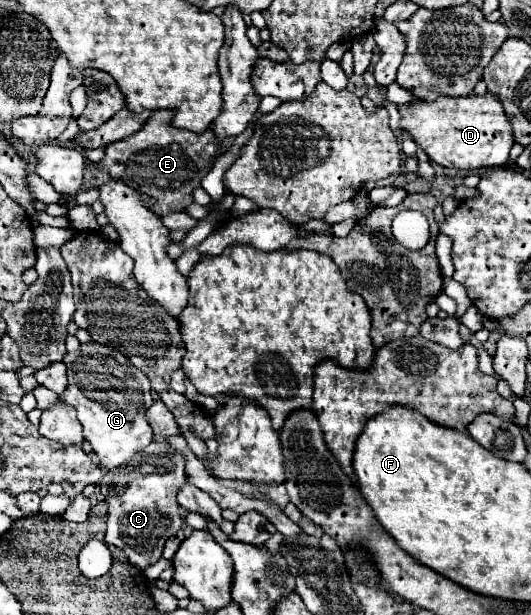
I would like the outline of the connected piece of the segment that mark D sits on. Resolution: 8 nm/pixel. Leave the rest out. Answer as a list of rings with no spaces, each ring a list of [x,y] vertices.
[[[495,93],[463,95],[463,97],[439,97],[437,101],[415,101],[413,105],[401,105],[401,127],[407,129],[417,145],[429,155],[431,161],[455,167],[455,169],[481,169],[497,167],[509,161],[509,151],[515,143],[509,117],[503,111],[503,103]]]

